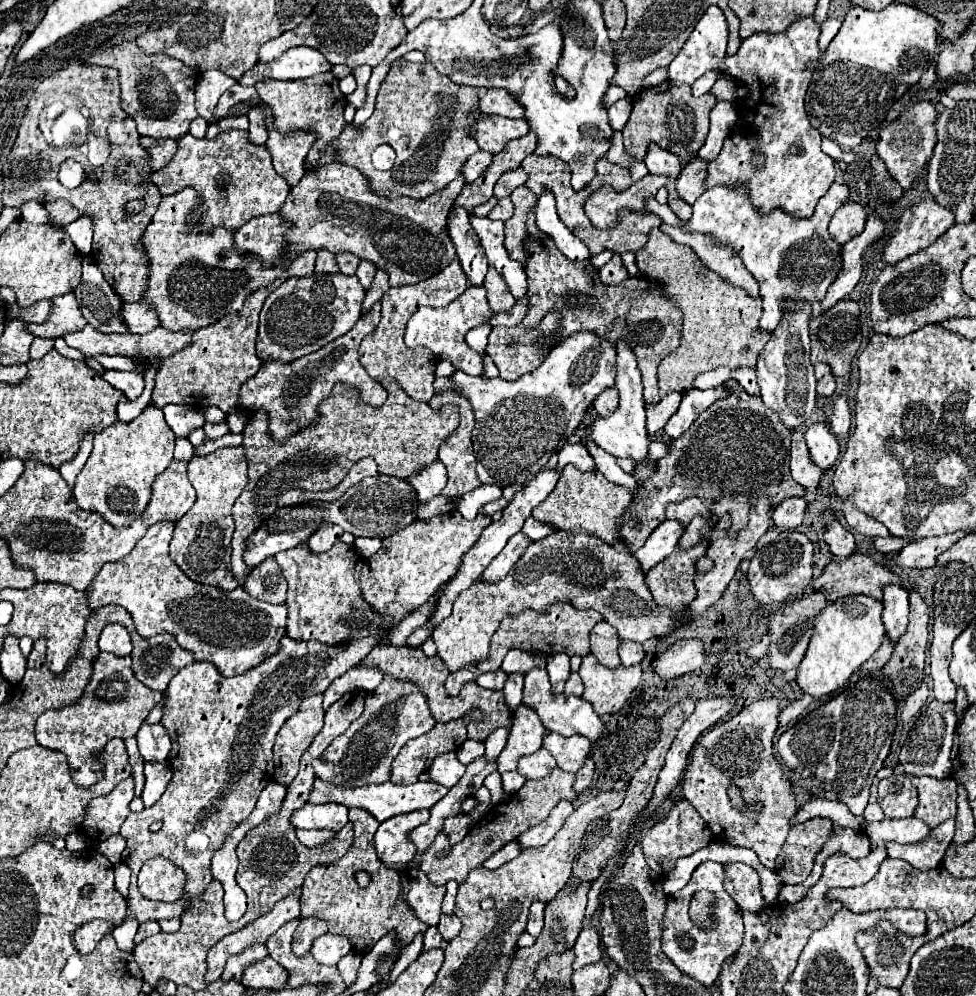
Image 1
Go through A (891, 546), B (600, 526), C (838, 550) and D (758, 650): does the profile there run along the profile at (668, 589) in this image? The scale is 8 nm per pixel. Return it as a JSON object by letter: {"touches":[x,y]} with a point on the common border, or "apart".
{"A":"apart","B":"apart","C":"apart","D":"apart"}

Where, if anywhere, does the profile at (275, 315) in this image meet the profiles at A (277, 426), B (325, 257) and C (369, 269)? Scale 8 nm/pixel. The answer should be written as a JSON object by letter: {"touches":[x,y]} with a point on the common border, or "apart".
{"A":{"touches":[317,350]},"B":{"touches":[325,274]},"C":{"touches":[359,282]}}

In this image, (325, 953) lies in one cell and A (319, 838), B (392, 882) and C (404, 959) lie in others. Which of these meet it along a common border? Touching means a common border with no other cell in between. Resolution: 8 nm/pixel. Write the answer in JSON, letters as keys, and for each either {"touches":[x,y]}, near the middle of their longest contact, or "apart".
{"A":"apart","B":{"touches":[342,935]},"C":"apart"}

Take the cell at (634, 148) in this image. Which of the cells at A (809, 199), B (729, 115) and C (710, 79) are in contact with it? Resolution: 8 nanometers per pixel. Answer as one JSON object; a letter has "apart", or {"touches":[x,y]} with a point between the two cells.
{"A":{"touches":[678,82]},"B":{"touches":[708,128]},"C":{"touches":[694,95]}}

